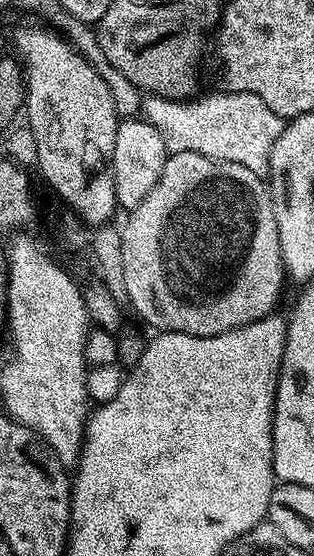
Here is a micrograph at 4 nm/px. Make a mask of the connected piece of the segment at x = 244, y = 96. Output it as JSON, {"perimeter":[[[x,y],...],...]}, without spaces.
{"perimeter":[[[238,90],[224,93],[209,94],[196,100],[149,96],[143,102],[143,117],[157,129],[159,136],[163,136],[169,154],[199,152],[208,158],[243,164],[243,168],[251,168],[251,172],[268,175],[269,154],[275,140],[279,140],[285,130],[286,119],[271,112],[259,96]]]}

